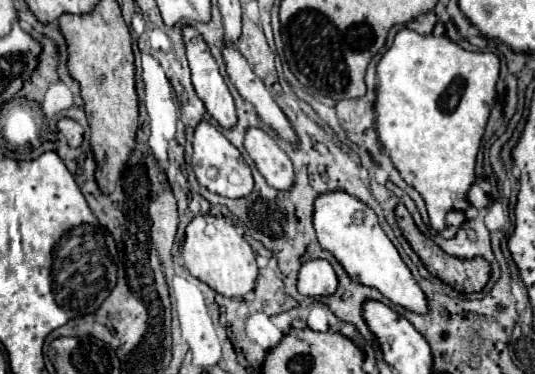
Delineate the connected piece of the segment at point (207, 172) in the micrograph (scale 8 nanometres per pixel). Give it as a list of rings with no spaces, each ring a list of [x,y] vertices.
[[[209,122],[199,124],[197,130],[195,130],[191,166],[193,166],[193,172],[197,176],[197,182],[213,194],[227,196],[227,198],[245,198],[253,192],[255,182],[253,182],[249,164],[245,162],[241,152]]]

